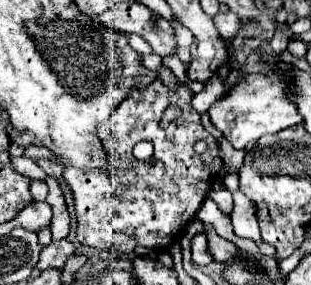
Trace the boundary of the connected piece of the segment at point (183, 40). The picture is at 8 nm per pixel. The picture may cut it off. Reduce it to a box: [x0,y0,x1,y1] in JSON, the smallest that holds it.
[169,20,193,70]

